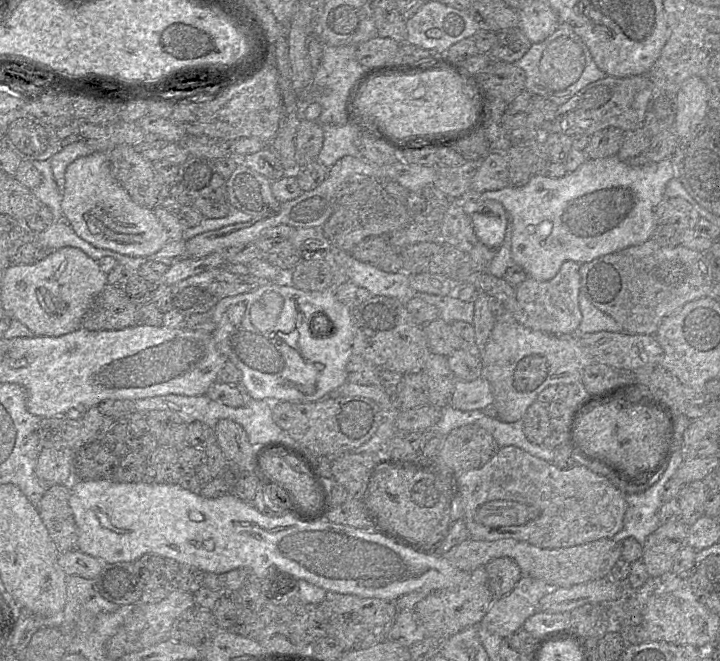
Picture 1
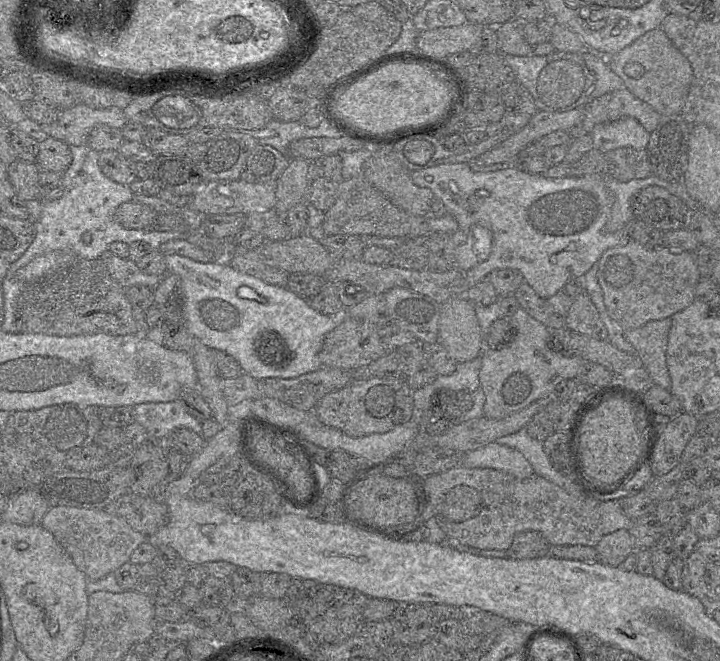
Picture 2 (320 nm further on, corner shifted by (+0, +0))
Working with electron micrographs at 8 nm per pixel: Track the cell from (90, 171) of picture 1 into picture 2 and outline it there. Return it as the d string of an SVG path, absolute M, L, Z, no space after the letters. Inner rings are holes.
M175 254L164 256L167 272L181 280L184 321L196 341L229 354L239 363L242 373L255 379L295 378L322 367L319 352L323 339L339 324L342 315L322 314L287 287L270 285L259 277L241 273L228 262L201 263Z

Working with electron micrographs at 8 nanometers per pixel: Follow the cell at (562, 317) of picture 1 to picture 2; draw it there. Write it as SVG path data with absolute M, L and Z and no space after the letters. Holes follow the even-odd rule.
M585 292L573 298L566 318L566 328L597 340L608 340L607 329Z

